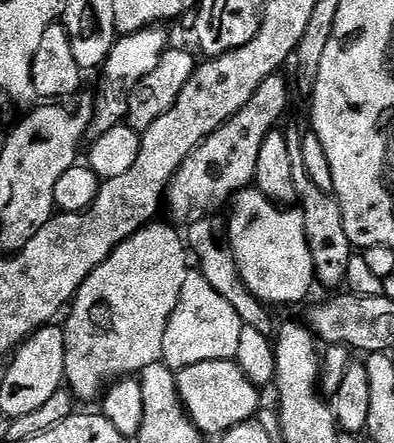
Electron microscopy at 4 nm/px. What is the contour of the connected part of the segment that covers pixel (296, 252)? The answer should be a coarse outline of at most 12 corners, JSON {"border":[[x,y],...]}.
{"border":[[257,189],[232,200],[228,242],[267,305],[316,283],[301,210]]}

